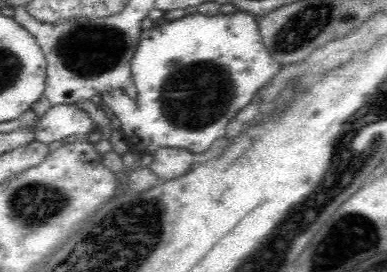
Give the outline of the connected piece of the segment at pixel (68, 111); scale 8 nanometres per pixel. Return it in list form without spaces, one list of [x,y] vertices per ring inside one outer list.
[[[56,105],[40,117],[34,137],[42,144],[62,140],[69,135],[86,137],[93,131],[93,123],[88,113],[76,105]]]

